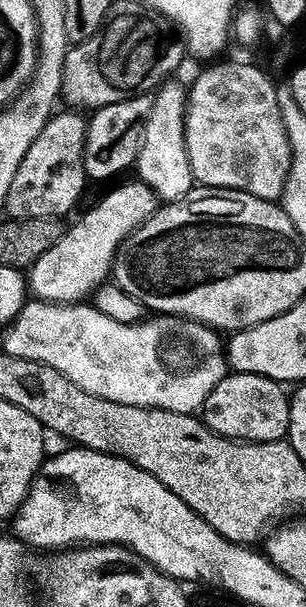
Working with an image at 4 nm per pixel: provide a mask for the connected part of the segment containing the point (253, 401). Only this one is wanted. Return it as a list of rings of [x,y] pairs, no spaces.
[[[230,371],[214,386],[211,394],[207,394],[203,405],[205,425],[228,440],[285,440],[289,430],[290,397],[281,388],[284,387],[278,381],[266,376]]]

